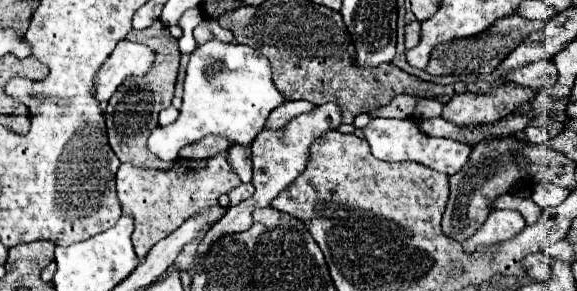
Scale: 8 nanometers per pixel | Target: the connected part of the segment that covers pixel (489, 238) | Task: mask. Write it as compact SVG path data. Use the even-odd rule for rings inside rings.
M493 210L491 218L485 222L485 226L479 228L479 234L475 234L469 242L465 242L467 252L475 252L479 246L485 244L497 244L501 240L507 240L515 234L519 234L525 228L525 220L515 210Z

